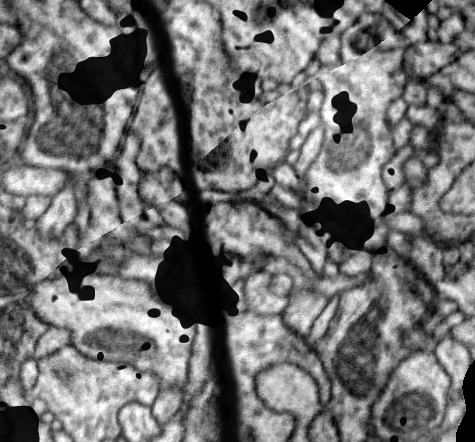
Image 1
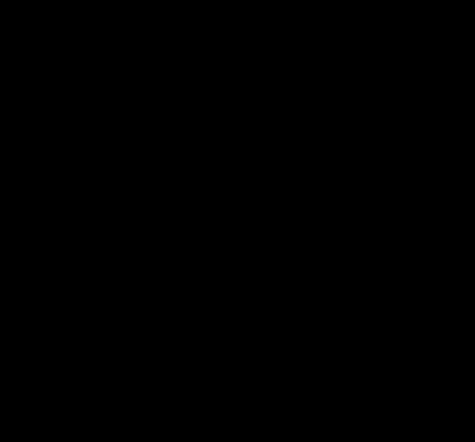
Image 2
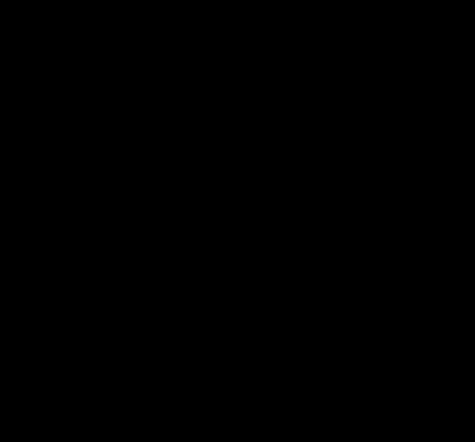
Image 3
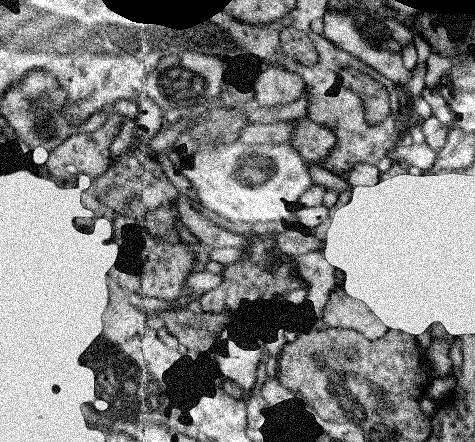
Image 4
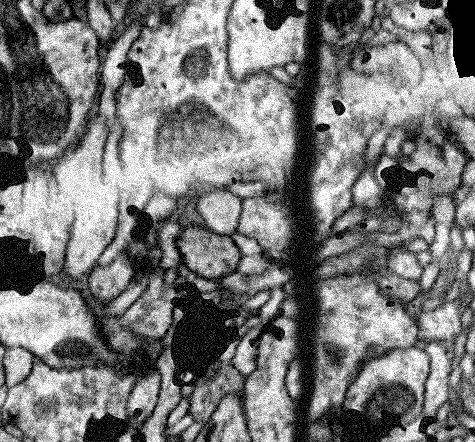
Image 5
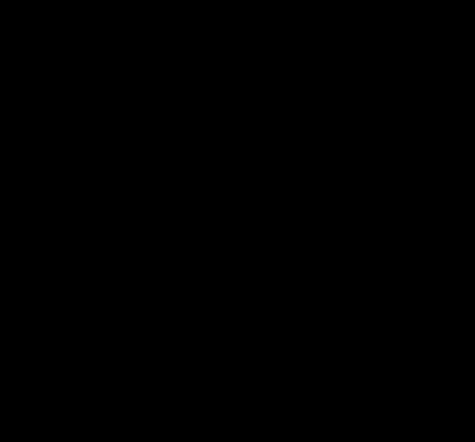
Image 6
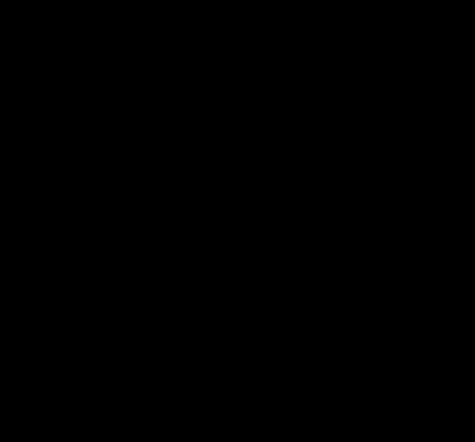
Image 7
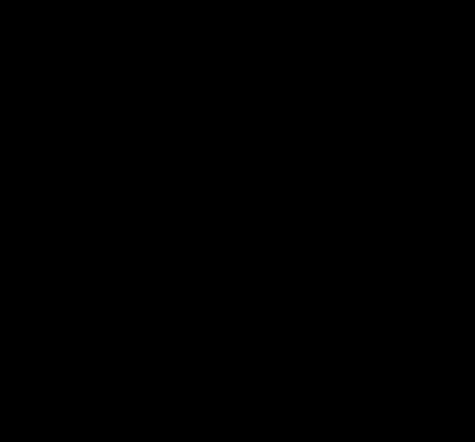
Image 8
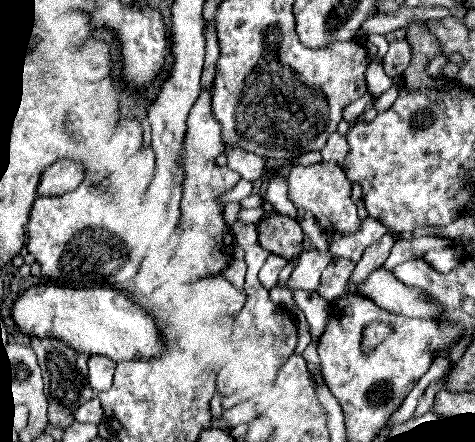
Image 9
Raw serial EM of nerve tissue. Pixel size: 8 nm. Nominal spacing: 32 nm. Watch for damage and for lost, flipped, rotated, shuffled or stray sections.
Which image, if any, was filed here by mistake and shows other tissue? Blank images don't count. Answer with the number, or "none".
4

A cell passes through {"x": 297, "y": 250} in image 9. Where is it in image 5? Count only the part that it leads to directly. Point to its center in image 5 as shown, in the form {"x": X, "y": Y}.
{"x": 212, "y": 256}

